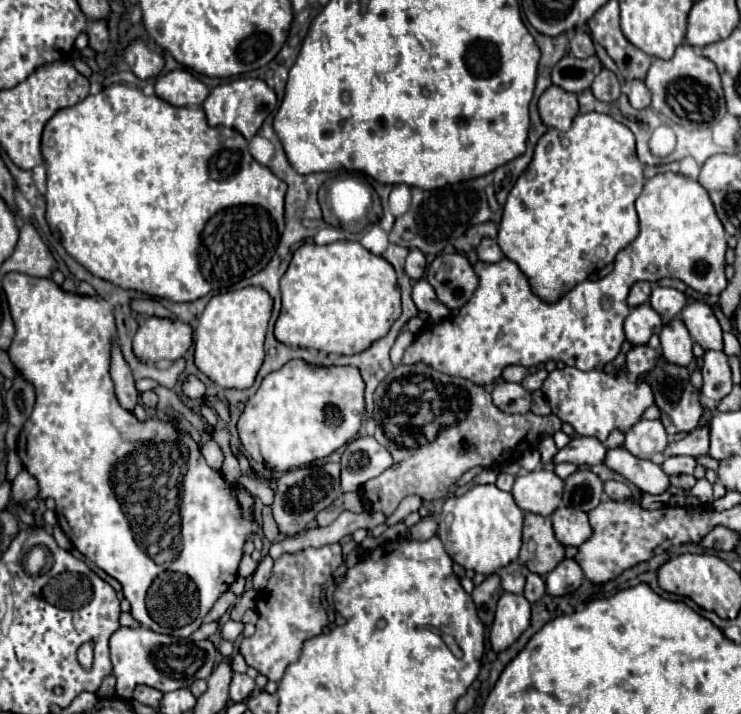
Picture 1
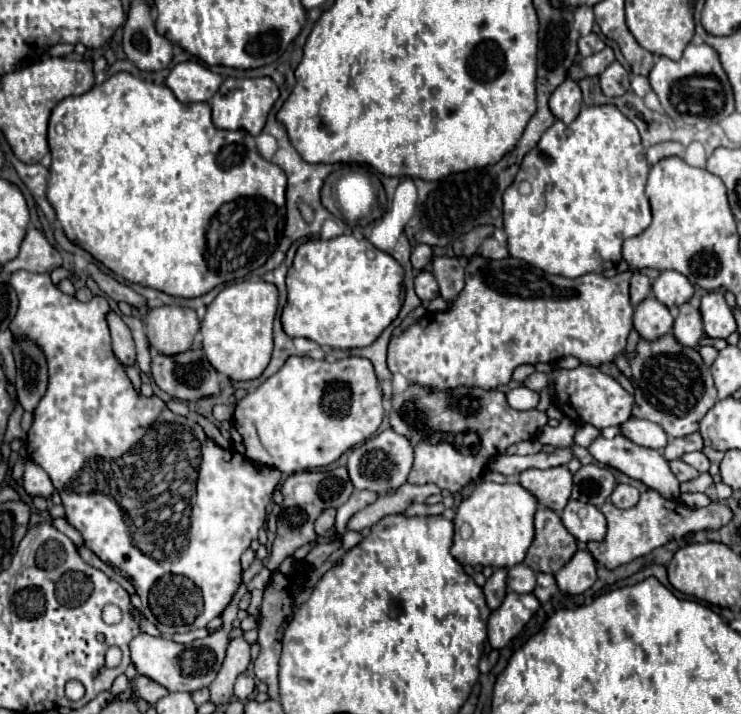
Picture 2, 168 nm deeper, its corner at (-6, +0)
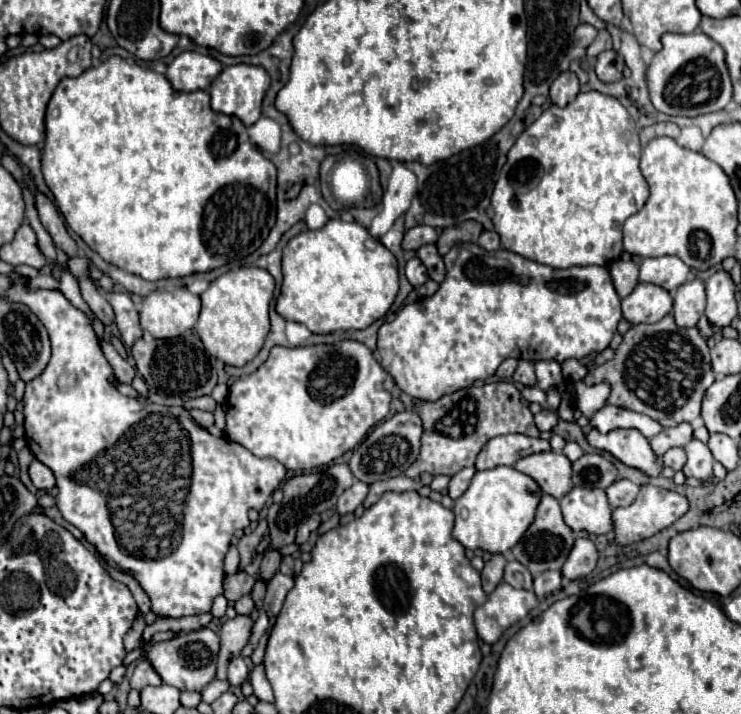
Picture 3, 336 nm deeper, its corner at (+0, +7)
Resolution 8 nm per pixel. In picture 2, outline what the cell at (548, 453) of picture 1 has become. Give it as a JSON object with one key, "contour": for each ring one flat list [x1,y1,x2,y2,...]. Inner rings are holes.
{"contour":[[564,418,558,428,544,426,544,428,542,428,542,434,540,434,540,438,538,438,538,442,540,442,540,444,550,444,550,446,554,446,554,448,572,446,574,432,576,432,574,422,572,422,570,418]]}

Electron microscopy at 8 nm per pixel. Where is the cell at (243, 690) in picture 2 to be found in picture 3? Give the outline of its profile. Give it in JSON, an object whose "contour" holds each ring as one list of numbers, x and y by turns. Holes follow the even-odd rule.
{"contour":[[242,657,232,659,228,665,228,681,232,687,240,687,250,675,250,667,246,665,246,661]]}

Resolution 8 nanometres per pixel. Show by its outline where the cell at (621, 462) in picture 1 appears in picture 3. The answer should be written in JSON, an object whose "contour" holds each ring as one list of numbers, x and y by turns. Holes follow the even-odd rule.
{"contour":[[596,429,588,431,588,441,600,451,612,453,628,467,636,467,646,475,660,475,660,463,654,455,648,439,634,429,614,429,606,435]]}

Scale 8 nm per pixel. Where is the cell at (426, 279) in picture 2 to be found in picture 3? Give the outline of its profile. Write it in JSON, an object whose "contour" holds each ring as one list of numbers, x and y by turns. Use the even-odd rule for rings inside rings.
{"contour":[[412,257,412,259,406,263,406,277,408,277,408,281,410,281,414,287,420,287,420,285,426,283,428,271,426,271,424,263,422,263,418,257]]}

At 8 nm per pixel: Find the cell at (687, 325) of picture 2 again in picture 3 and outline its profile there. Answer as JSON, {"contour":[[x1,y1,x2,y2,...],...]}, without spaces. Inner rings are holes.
{"contour":[[694,277,680,285,674,293,674,319,678,327,694,327,704,313,706,307,706,293,704,281]]}

